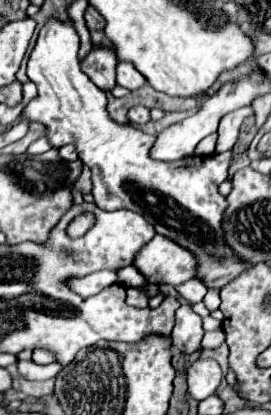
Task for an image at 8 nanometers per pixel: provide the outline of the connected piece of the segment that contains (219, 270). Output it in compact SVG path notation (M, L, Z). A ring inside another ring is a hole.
M56 17L46 21L28 59L28 79L38 85L38 97L26 105L24 115L48 127L52 147L66 143L76 147L78 157L92 169L92 195L100 209L132 209L142 213L160 235L194 251L198 257L198 279L202 279L206 287L220 289L224 283L230 283L230 279L248 267L234 261L234 253L230 253L222 241L220 227L226 197L218 193L218 185L228 177L232 151L208 157L194 155L188 157L184 165L152 159L150 149L154 135L146 135L134 125L114 123L108 117L106 93L80 71L78 45L80 39L70 21Z

